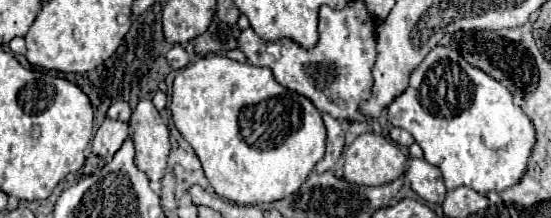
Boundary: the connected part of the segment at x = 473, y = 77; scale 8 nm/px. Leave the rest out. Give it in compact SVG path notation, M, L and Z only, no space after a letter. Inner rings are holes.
M435 46L409 74L409 86L389 104L389 124L407 130L423 148L425 160L443 172L447 190L467 186L479 194L519 182L535 144L535 128L513 102L511 92L473 68L455 48Z

